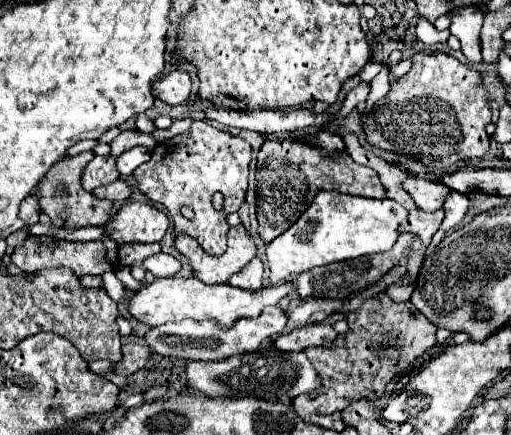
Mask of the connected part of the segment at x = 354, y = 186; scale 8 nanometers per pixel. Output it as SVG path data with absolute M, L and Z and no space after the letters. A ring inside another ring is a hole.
M266 140L258 150L256 170L256 212L258 212L258 234L264 242L272 242L276 236L286 232L300 214L312 204L320 190L336 190L342 194L384 198L386 190L380 176L352 160L348 152L326 152L322 146L302 140Z

